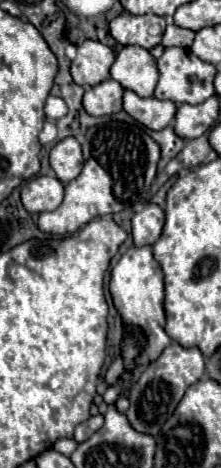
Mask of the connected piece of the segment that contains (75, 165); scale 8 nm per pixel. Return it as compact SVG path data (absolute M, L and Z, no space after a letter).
M63 138L51 148L49 156L51 168L55 170L57 178L67 184L75 180L81 174L83 168L83 156L81 156L81 146L75 138Z

